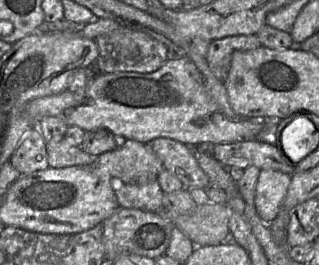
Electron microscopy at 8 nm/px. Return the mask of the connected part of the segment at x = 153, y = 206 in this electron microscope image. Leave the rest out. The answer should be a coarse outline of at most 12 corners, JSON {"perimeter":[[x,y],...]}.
{"perimeter":[[157,179],[144,185],[111,184],[120,207],[164,211]]}

